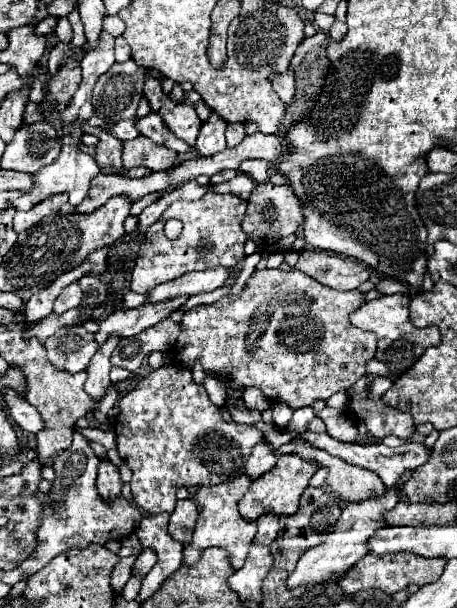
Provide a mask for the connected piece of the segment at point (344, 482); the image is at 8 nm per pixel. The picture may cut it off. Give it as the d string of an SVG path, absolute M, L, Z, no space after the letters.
M288 444L276 450L276 456L282 454L298 454L298 456L310 456L312 460L318 460L320 466L328 468L328 486L332 492L348 502L364 500L370 496L378 496L384 492L382 480L374 476L374 472L366 472L364 468L346 464L344 460L338 460L336 456L330 456L328 452L322 452L318 448L310 448L306 444Z

